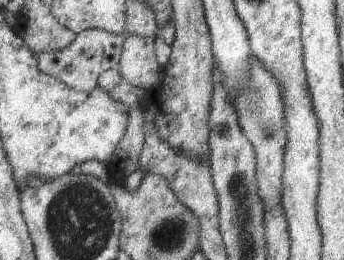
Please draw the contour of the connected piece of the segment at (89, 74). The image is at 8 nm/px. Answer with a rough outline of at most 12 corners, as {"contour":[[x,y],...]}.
{"contour":[[79,33],[38,56],[39,69],[90,93],[118,69],[127,33]]}

